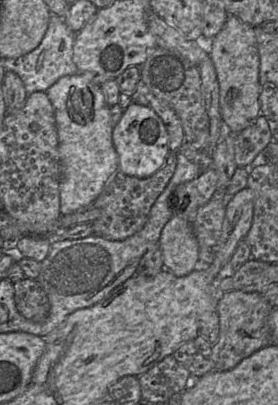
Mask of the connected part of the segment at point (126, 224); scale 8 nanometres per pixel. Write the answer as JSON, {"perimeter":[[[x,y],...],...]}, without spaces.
{"perimeter":[[[169,152],[164,165],[150,177],[140,179],[117,171],[92,203],[101,211],[100,217],[91,223],[92,235],[120,241],[142,230],[148,221],[152,205],[172,178],[176,163],[175,153]]]}

